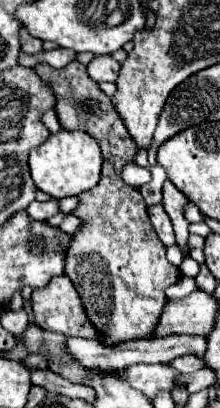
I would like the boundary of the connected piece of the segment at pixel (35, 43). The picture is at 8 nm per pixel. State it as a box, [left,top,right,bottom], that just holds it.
[18,29,42,55]

